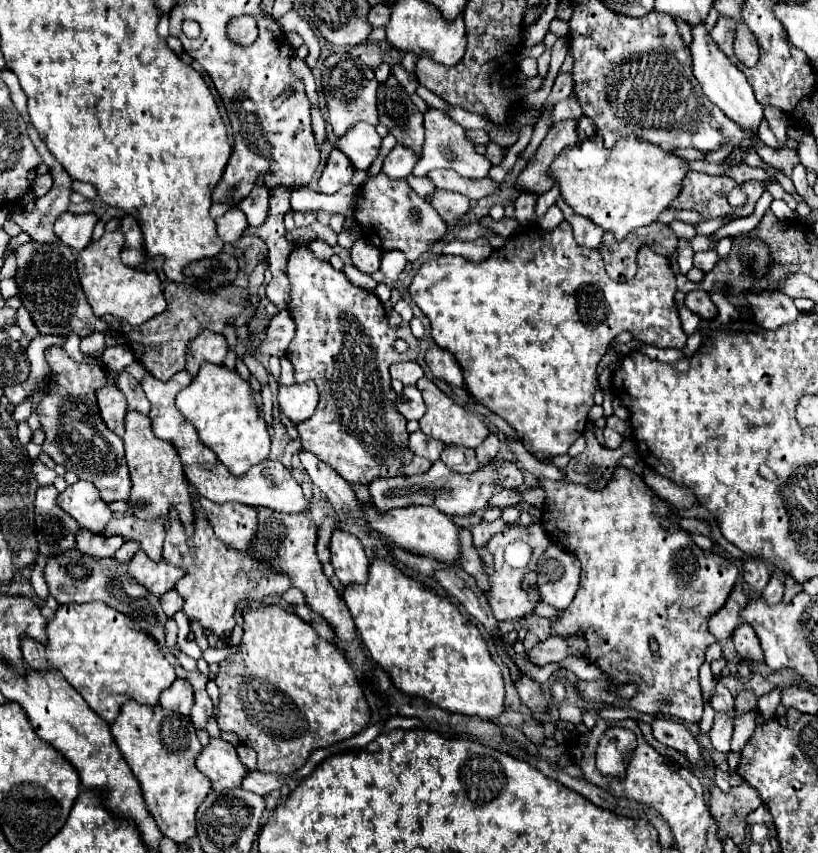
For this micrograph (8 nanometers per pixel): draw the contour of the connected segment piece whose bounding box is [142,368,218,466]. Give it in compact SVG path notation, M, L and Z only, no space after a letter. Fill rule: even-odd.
M186 368L180 370L180 372L176 372L168 382L160 382L158 378L152 378L152 374L148 374L148 376L142 380L142 388L144 388L144 392L146 392L146 396L148 396L150 404L152 404L152 410L150 410L152 430L154 430L154 434L156 434L158 438L170 440L170 442L176 446L182 464L186 464L186 466L190 466L190 464L200 464L200 466L212 464L212 466L214 466L214 464L218 464L216 454L212 454L212 450L208 450L208 446L204 446L204 444L200 442L200 438L198 438L198 434L196 434L196 428L180 414L180 410L178 410L176 404L174 404L176 394L178 394L182 388L186 388L190 382L192 382L192 376L190 376L190 372L188 372Z

